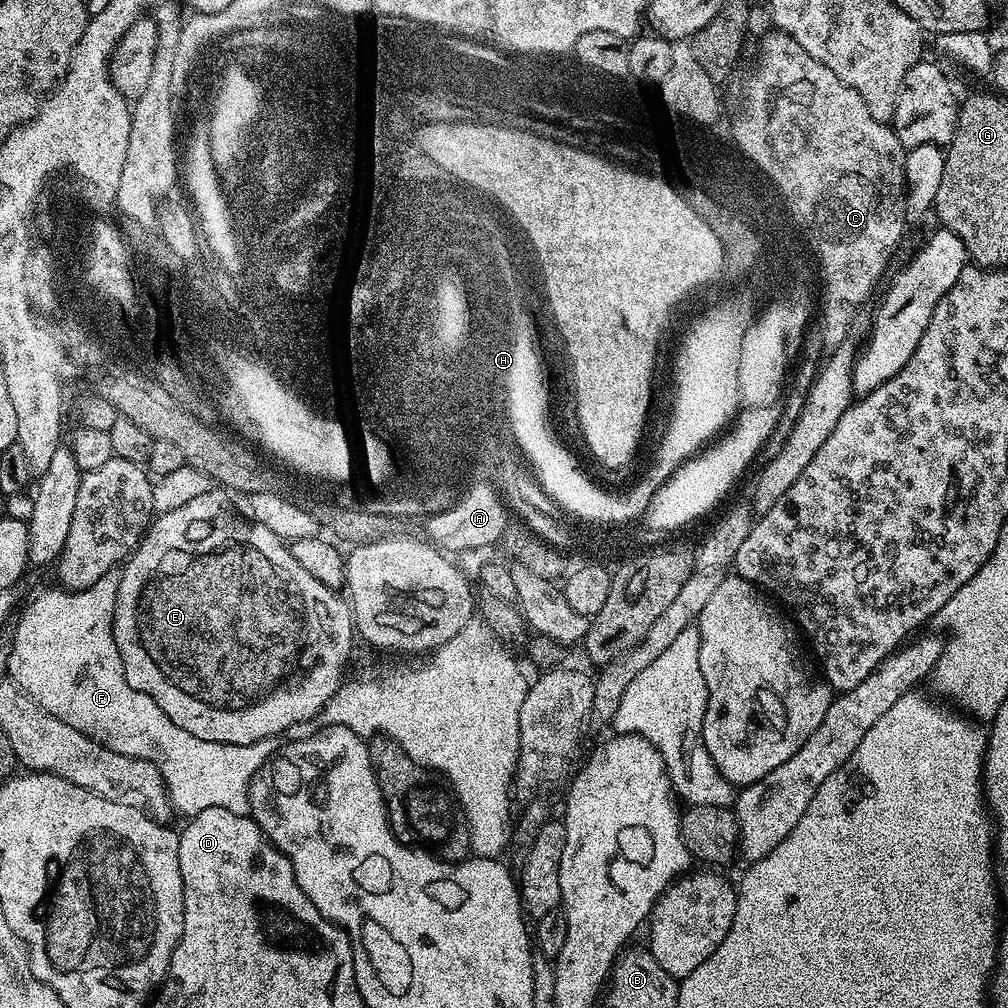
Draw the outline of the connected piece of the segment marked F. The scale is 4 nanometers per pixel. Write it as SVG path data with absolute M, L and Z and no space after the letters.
M113 570L98 578L94 586L81 592L59 590L42 593L24 613L19 613L20 621L19 616L15 621L16 633L10 636L12 653L8 655L8 676L25 694L34 698L38 706L54 714L54 718L66 722L66 726L74 726L74 730L118 754L152 761L164 776L168 796L177 813L182 812L186 814L185 817L191 818L212 806L222 806L234 813L245 813L248 808L249 783L257 770L280 751L281 739L271 736L254 743L206 742L203 735L196 735L183 723L180 725L180 722L166 718L154 698L134 690L134 686L126 682L112 629L119 585L120 572Z

